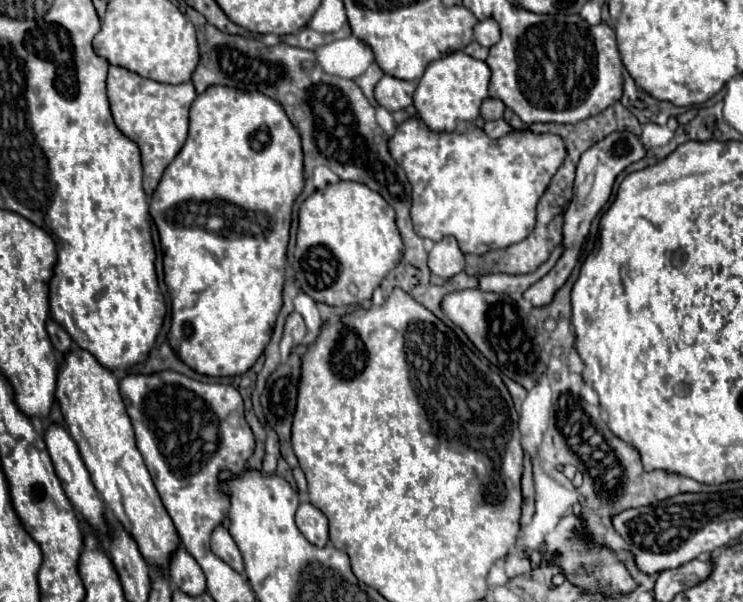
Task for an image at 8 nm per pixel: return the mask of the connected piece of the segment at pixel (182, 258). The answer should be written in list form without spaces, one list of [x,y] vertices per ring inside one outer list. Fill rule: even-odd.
[[[209,86],[203,94],[199,94],[189,112],[189,136],[175,160],[165,168],[163,178],[151,196],[151,216],[157,224],[161,246],[163,246],[163,270],[165,270],[165,284],[171,294],[171,330],[169,330],[169,344],[175,354],[193,370],[207,376],[237,376],[245,374],[255,360],[263,354],[277,314],[283,306],[283,284],[285,284],[285,264],[287,264],[287,242],[289,242],[289,226],[291,226],[291,208],[295,198],[303,192],[305,178],[303,178],[303,152],[301,152],[301,138],[297,128],[287,118],[283,106],[273,98],[261,92],[245,92],[227,86]]]

